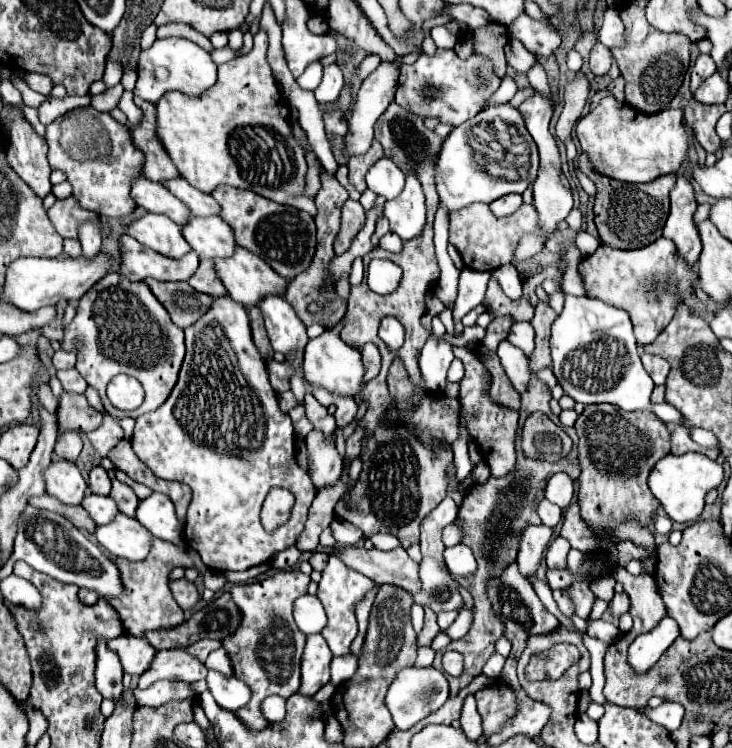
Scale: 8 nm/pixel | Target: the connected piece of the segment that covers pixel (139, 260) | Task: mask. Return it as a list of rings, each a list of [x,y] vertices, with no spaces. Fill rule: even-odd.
[[[120,235],[120,275],[130,281],[144,281],[148,277],[158,281],[188,281],[198,267],[198,255],[190,251],[182,259],[170,259],[142,247],[136,239]]]

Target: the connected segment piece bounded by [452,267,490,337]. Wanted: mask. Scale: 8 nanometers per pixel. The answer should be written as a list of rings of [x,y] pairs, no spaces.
[[[462,269],[460,275],[460,289],[458,289],[458,297],[454,303],[454,325],[456,325],[456,337],[462,335],[464,325],[460,323],[460,317],[464,317],[470,309],[474,309],[476,305],[482,303],[484,293],[486,293],[486,283],[490,279],[488,271],[474,271],[474,269]]]

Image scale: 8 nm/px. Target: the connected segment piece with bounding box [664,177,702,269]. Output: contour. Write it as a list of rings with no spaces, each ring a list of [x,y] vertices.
[[[678,177],[676,187],[670,191],[670,215],[664,225],[664,237],[674,241],[678,257],[684,259],[690,269],[698,263],[702,251],[702,243],[692,219],[694,209],[696,199],[692,185],[684,177]]]

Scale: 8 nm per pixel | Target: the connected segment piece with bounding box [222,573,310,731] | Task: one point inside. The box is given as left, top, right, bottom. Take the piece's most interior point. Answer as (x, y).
(265, 652)

